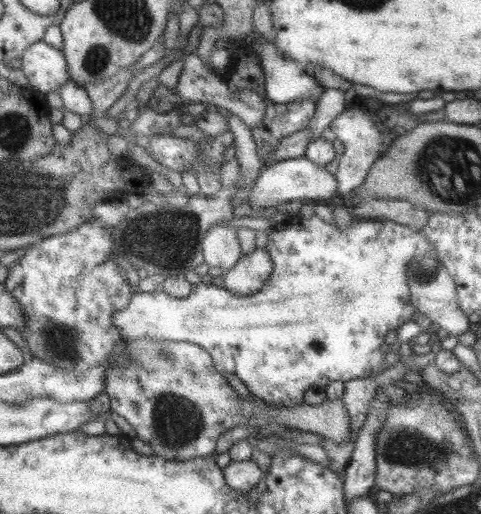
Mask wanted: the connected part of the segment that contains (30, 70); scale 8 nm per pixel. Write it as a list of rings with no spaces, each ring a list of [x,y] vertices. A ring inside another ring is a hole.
[[[38,41],[26,47],[26,52],[20,57],[28,86],[42,94],[56,92],[66,81],[70,80],[70,71],[63,53]]]

